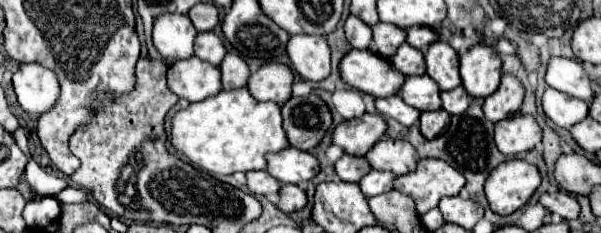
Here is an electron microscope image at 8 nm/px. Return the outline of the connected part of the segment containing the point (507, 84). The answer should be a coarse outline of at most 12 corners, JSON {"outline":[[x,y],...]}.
{"outline":[[503,75],[499,89],[483,103],[491,123],[515,115],[523,85]]}

